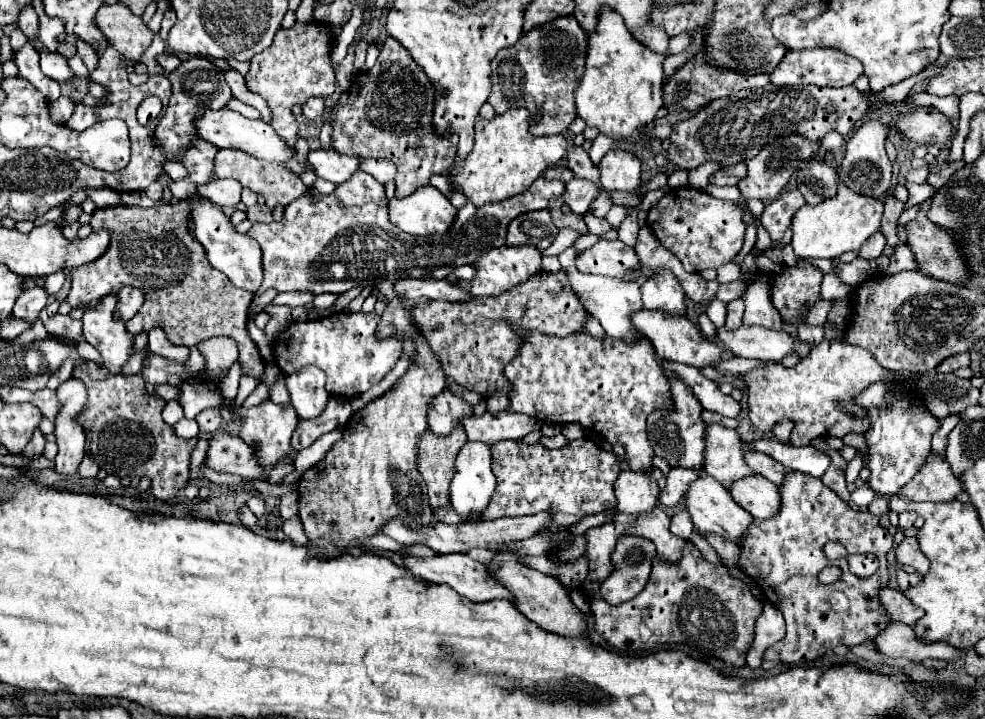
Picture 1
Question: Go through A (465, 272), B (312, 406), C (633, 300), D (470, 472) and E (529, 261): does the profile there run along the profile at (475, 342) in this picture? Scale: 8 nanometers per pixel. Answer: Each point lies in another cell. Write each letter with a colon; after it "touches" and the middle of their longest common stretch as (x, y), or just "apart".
A: apart
B: apart
C: touches (574, 292)
D: apart
E: touches (509, 289)

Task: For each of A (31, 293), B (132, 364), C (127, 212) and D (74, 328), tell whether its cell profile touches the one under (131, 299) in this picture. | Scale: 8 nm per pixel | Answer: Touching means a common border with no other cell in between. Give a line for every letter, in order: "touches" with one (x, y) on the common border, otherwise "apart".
A: apart
B: apart
C: touches (142, 304)
D: apart

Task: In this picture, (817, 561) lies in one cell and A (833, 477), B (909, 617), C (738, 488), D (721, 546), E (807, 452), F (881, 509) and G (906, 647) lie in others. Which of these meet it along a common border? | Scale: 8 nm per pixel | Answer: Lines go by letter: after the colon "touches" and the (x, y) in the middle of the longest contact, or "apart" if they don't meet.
A: touches (833, 491)
B: touches (881, 603)
C: touches (775, 511)
D: touches (738, 556)
E: touches (803, 473)
F: touches (872, 513)
G: touches (881, 631)

